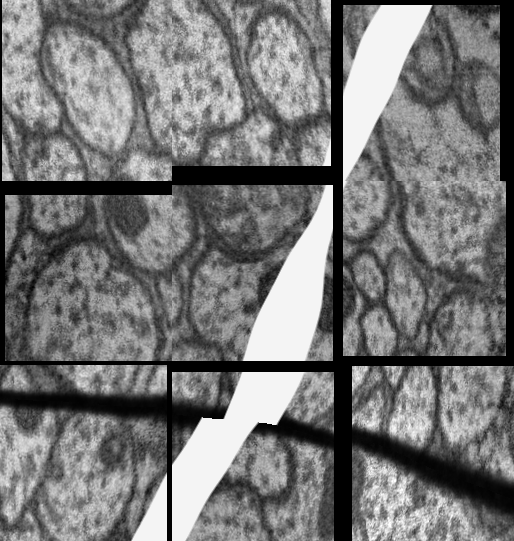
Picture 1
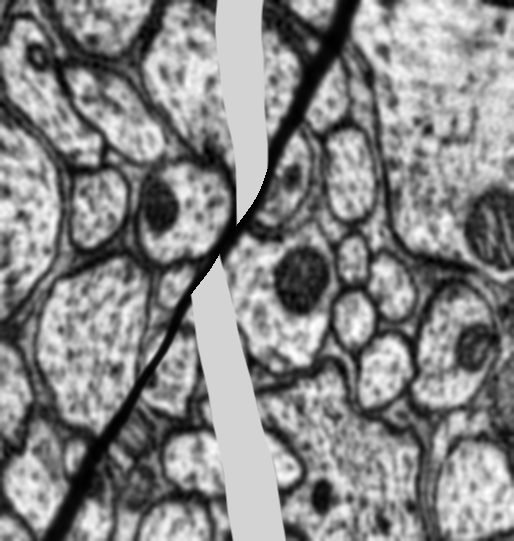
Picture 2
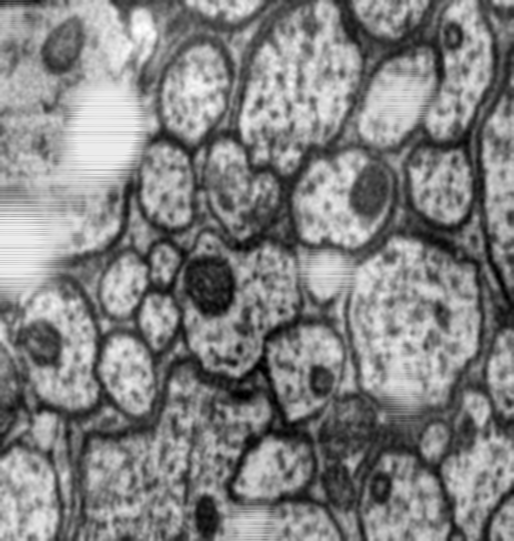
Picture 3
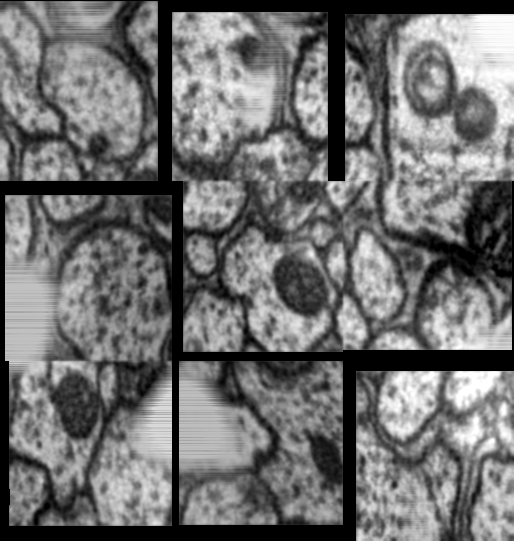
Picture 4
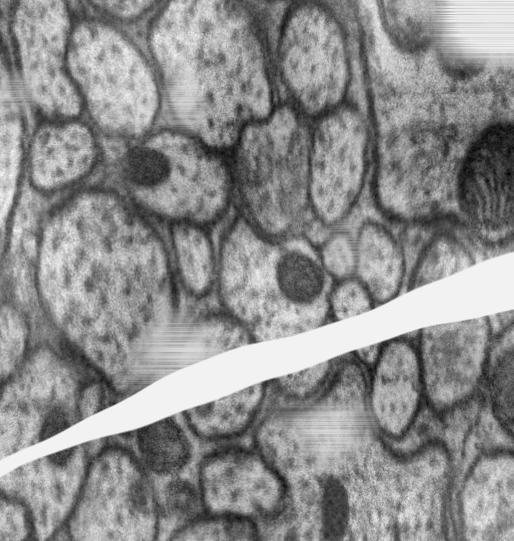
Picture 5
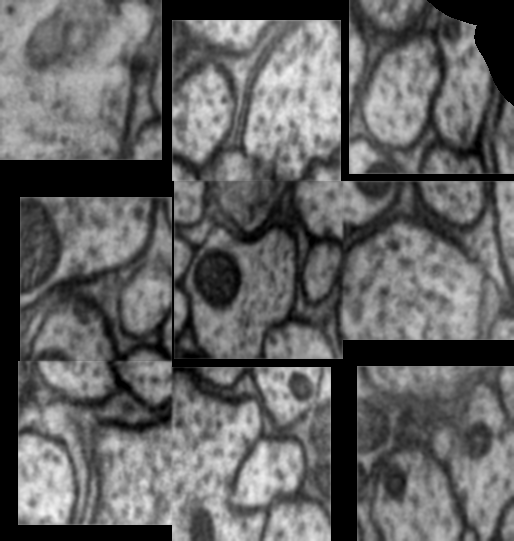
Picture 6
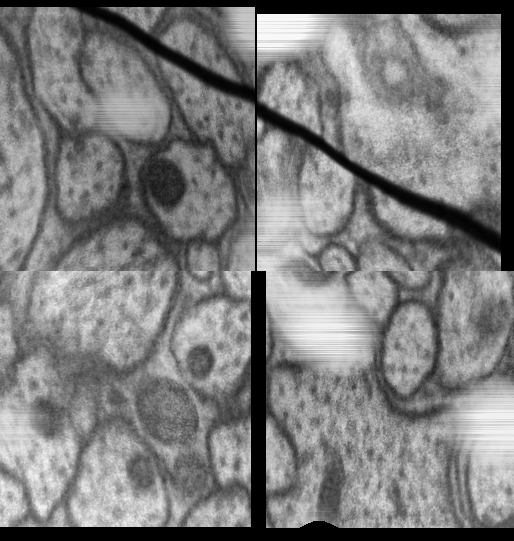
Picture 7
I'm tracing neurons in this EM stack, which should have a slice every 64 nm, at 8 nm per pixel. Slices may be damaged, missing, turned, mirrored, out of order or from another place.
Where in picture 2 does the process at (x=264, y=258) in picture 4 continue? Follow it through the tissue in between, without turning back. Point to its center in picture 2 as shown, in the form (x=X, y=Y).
(x=278, y=295)

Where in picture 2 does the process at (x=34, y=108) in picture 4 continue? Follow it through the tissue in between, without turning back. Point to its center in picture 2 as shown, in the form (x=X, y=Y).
(x=27, y=70)

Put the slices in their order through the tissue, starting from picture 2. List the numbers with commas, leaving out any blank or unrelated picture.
2, 3, 6, 7, 1, 5, 4

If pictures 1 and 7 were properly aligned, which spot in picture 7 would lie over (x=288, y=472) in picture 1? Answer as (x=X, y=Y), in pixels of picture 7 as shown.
(x=288, y=460)

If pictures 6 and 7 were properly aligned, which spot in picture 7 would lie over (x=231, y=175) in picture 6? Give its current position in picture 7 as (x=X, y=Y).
(x=273, y=163)

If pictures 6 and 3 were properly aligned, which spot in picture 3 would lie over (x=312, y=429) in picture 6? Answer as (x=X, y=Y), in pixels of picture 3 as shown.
(x=325, y=426)

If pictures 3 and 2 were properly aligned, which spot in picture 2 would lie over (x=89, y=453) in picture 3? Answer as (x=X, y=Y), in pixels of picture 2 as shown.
(x=416, y=444)

